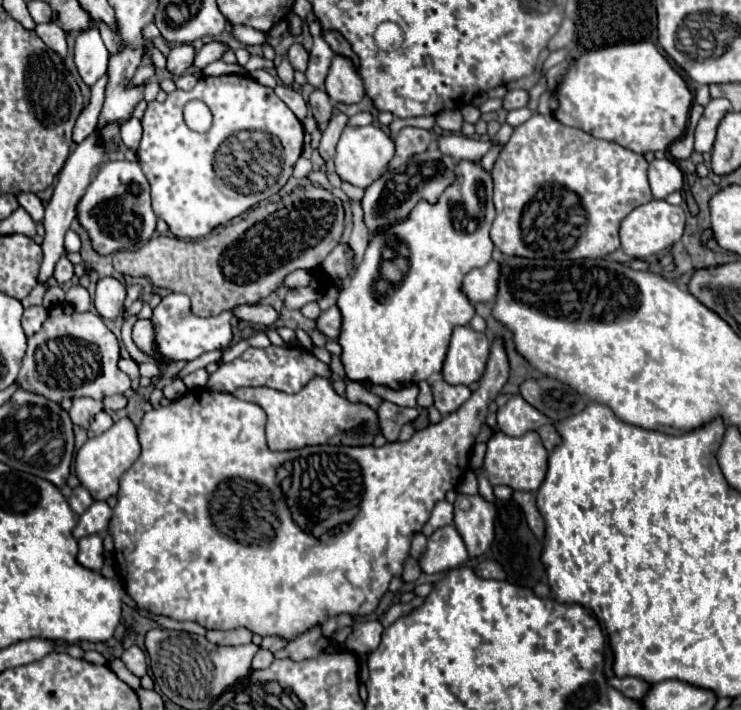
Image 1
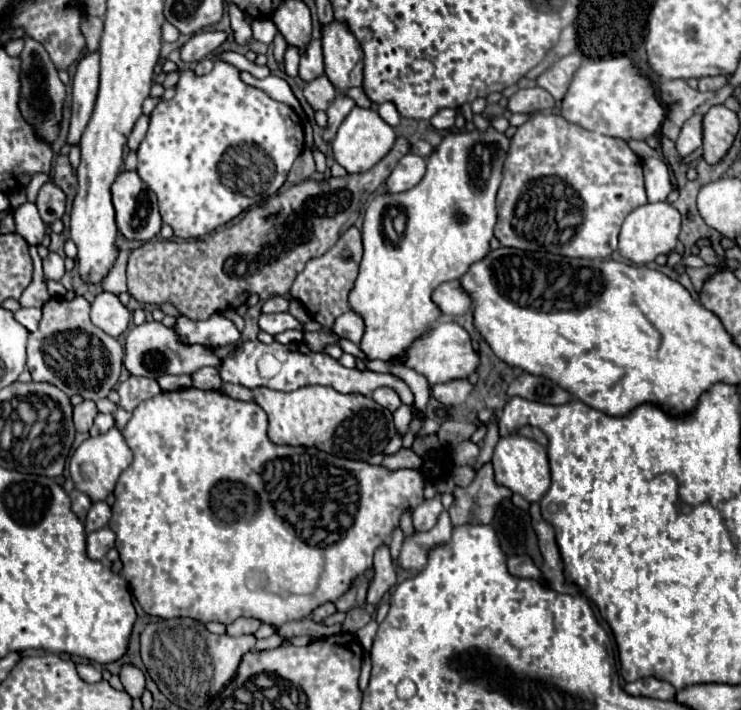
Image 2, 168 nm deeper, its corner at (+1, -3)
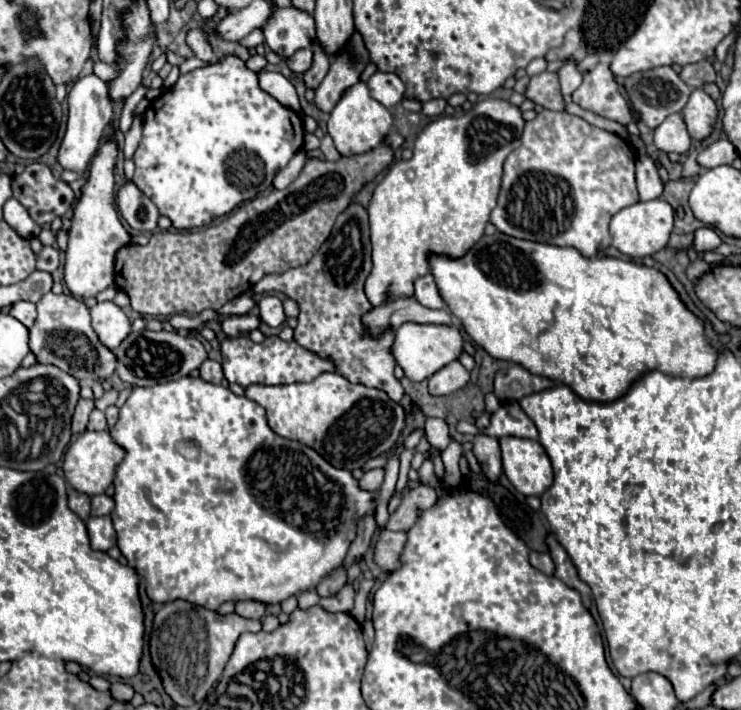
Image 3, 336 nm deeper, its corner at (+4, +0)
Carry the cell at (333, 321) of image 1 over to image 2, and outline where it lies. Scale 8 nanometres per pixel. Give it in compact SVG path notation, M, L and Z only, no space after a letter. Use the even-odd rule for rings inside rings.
M347 311L339 319L335 319L333 331L335 331L335 335L339 335L343 339L359 343L363 337L363 319L357 313Z

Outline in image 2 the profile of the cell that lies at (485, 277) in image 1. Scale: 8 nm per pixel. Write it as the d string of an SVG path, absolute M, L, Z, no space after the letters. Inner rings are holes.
M447 281L447 283L439 285L433 293L433 301L445 315L461 315L461 313L467 313L469 309L473 309L471 295L467 295L467 291L463 291L459 281Z

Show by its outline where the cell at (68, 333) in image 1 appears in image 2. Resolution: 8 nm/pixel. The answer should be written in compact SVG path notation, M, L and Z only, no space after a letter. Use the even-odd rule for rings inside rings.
M75 297L73 301L67 299L49 299L43 305L43 319L39 323L39 329L35 333L29 333L27 343L27 369L37 383L49 383L53 387L59 387L65 395L81 395L83 399L99 401L109 395L109 391L119 381L121 369L123 369L123 345L95 327L89 319L89 303L83 297Z

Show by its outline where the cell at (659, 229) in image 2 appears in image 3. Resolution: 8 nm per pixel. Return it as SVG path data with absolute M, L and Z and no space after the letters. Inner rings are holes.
M660 198L650 200L650 202L636 202L634 206L628 206L628 208L620 210L618 214L614 214L614 218L610 220L612 246L630 258L652 256L658 250L666 248L672 226L674 226L674 210L668 202L664 202Z

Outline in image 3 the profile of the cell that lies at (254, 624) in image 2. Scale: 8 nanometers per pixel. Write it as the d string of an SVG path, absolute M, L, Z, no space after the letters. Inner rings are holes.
M244 600L244 602L236 604L236 614L244 616L244 618L262 620L262 616L264 616L264 604L260 604L256 600Z

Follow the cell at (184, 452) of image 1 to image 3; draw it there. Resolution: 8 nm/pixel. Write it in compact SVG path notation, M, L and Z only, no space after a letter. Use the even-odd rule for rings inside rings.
M186 376L186 378L174 380L174 382L156 384L156 386L152 386L152 388L134 388L132 394L128 396L128 400L124 402L124 406L120 408L118 422L116 422L114 428L110 430L110 436L112 436L112 440L114 440L116 444L120 444L120 448L126 450L124 460L122 460L122 462L118 464L118 468L116 468L116 478L114 478L113 482L115 488L113 495L115 502L114 516L110 514L112 524L114 524L114 530L116 530L116 534L118 534L118 548L120 548L122 554L126 556L128 564L132 564L132 566L138 570L138 574L140 574L144 580L148 580L148 596L150 596L150 600L160 602L160 604L166 604L166 602L172 602L172 600L178 600L178 598L188 600L188 602L198 604L198 606L204 606L204 608L210 608L210 610L216 610L222 602L228 602L228 600L232 600L232 602L240 602L240 600L260 600L260 602L264 602L264 604L278 604L278 602L290 598L292 594L298 594L298 592L304 592L304 590L316 588L316 584L320 582L320 578L324 578L328 572L332 572L334 568L338 568L338 566L344 562L346 552L348 552L348 546L350 546L350 542L354 540L356 520L358 520L360 516L366 516L366 514L374 512L374 508L376 508L376 502L370 502L370 500L376 500L376 498L378 498L378 492L366 492L366 490L360 490L358 480L354 480L354 476L352 476L348 470L334 468L332 464L328 464L328 462L326 462L318 452L314 452L312 448L306 448L306 446L300 444L300 442L292 442L292 440L286 440L286 438L278 436L278 434L274 434L274 432L270 430L268 422L266 422L266 412L264 412L264 408L262 408L260 404L248 400L246 396L236 396L230 388L224 388L224 386L220 386L220 384L210 384L210 382L202 380L202 378Z

